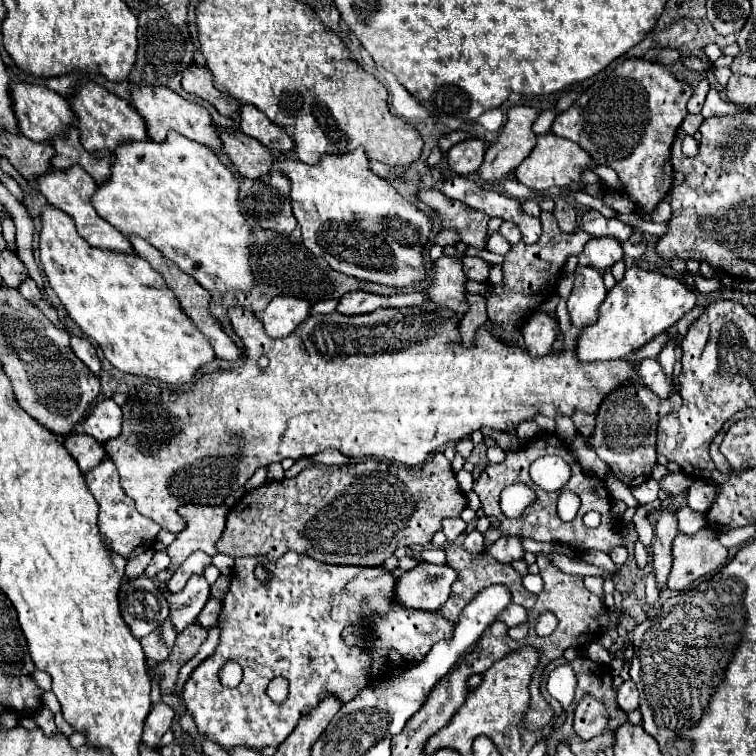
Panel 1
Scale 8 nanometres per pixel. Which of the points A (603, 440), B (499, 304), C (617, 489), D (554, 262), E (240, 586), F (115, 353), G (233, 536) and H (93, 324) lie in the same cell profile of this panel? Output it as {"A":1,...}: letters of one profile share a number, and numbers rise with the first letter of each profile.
{"A":1,"B":2,"C":3,"D":2,"E":4,"F":5,"G":6,"H":5}

